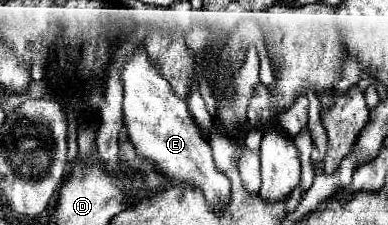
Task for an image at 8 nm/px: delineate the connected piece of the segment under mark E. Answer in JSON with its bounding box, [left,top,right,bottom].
[119,45,231,207]

